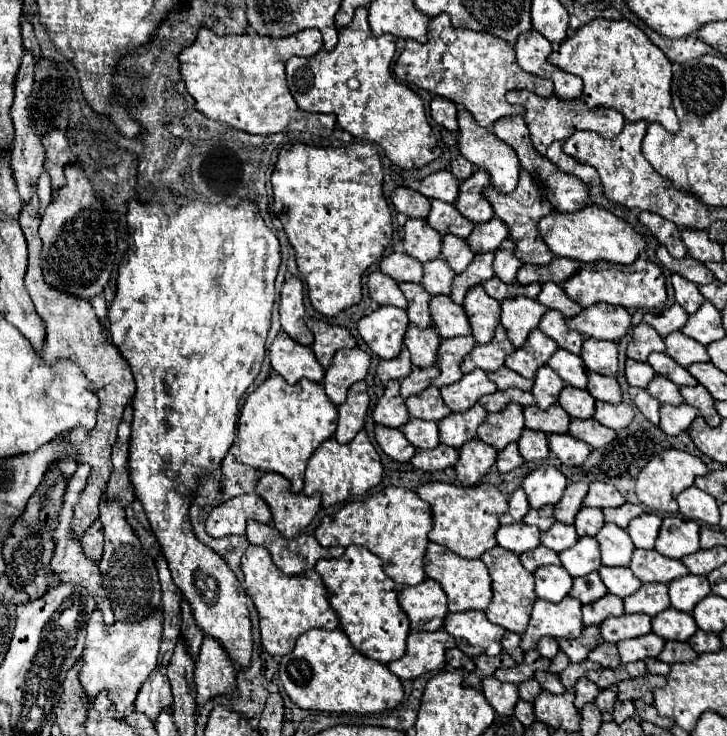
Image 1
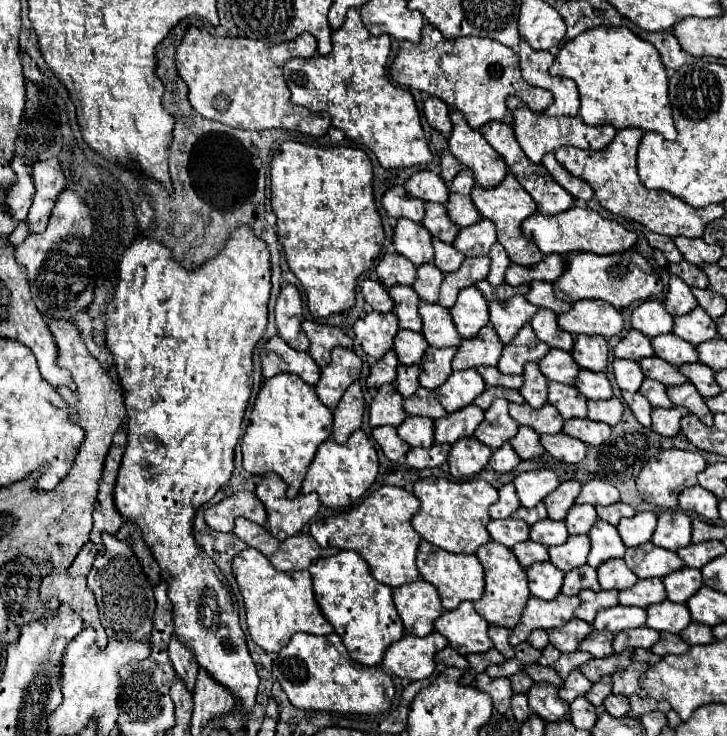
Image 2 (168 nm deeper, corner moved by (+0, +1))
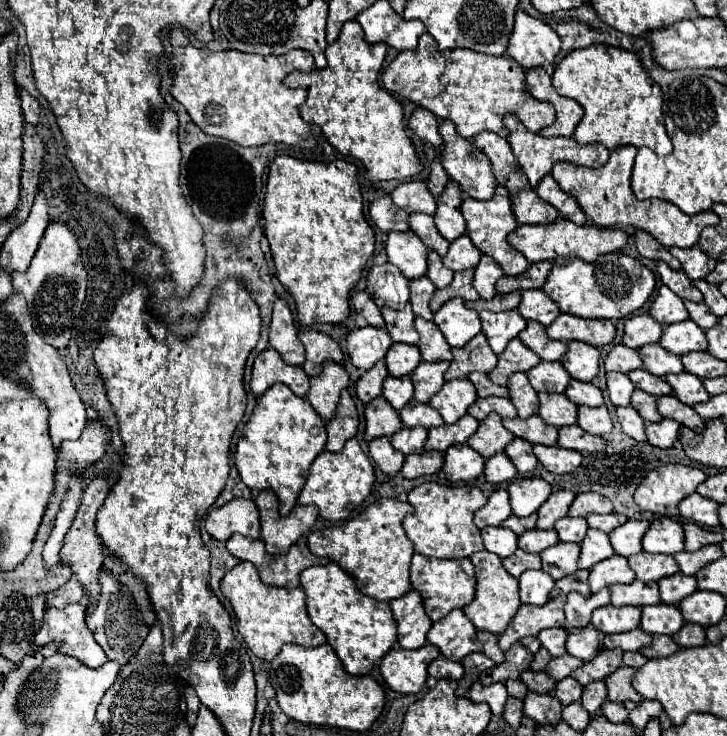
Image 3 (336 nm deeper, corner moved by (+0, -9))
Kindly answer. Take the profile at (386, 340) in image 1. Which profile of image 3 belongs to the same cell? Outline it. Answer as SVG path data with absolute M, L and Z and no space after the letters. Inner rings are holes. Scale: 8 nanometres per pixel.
M364 326L350 332L346 342L348 342L350 362L360 370L368 370L376 362L384 360L388 346L392 346L392 340L386 334L386 330L374 326Z

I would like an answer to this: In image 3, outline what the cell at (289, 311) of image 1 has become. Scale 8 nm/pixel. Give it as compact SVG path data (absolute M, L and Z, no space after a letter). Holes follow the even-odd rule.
M278 298L272 308L270 348L274 348L280 358L290 366L300 366L304 362L304 346L298 340L298 330L294 326L288 302L282 298Z

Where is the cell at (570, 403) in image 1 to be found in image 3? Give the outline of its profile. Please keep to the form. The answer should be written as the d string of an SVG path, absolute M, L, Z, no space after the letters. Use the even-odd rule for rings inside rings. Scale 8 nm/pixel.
M540 392L538 394L538 416L556 428L576 424L576 404L570 402L564 394L550 394L550 392Z

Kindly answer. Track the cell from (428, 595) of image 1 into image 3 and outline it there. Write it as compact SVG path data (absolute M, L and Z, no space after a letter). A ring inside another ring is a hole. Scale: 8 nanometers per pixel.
M406 592L402 598L392 600L390 608L398 624L398 644L406 650L416 650L424 646L432 622L424 614L420 592Z

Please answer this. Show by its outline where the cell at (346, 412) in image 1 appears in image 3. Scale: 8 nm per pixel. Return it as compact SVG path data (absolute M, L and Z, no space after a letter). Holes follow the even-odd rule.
M348 390L340 392L336 414L330 422L326 422L326 428L328 428L326 450L330 450L330 452L340 452L344 448L346 440L354 438L354 434L358 430L358 410L356 410L354 400L348 394Z

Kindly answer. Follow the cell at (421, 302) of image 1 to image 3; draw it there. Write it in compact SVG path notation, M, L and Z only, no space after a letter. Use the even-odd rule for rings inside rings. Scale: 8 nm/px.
M406 304L404 310L392 310L384 306L382 316L386 320L384 328L390 334L392 342L402 342L402 344L418 342L418 332L414 330L414 312L410 304Z

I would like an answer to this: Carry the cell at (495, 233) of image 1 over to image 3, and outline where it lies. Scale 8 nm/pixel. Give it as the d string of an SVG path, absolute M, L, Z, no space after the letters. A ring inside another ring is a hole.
M462 234L460 238L456 238L454 242L450 242L448 254L442 258L442 264L450 270L466 270L466 268L474 268L476 262L480 262L480 250L476 250L476 246L472 246L470 238L466 234Z

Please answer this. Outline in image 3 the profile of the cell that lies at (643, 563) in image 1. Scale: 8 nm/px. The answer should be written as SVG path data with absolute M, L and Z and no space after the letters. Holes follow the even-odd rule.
M640 552L636 556L630 556L628 562L630 562L630 568L634 570L636 578L644 580L644 582L658 582L660 578L666 578L668 574L680 572L674 556L670 556L670 554Z

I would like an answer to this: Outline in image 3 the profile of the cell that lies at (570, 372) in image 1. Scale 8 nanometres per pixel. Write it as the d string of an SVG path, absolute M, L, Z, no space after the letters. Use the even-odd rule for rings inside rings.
M540 362L526 376L536 392L564 392L570 382L570 374L560 362Z

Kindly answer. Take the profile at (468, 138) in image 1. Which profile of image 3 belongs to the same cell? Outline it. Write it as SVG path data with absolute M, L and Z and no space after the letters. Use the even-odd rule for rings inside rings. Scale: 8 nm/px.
M450 120L440 122L440 136L444 138L440 164L448 176L460 184L460 188L476 200L488 200L494 196L496 178L490 168L490 160L466 138L462 138Z

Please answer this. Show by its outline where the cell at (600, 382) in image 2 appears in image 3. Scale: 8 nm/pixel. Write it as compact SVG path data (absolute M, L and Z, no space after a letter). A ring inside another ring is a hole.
M570 380L564 392L574 404L586 404L586 406L600 406L604 404L602 390L594 384L580 382L580 380Z

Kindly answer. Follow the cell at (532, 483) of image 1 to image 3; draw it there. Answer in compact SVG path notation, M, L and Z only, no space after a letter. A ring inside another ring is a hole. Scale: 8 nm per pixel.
M520 478L508 486L512 514L516 516L530 516L536 512L542 502L550 496L552 488L542 478Z

